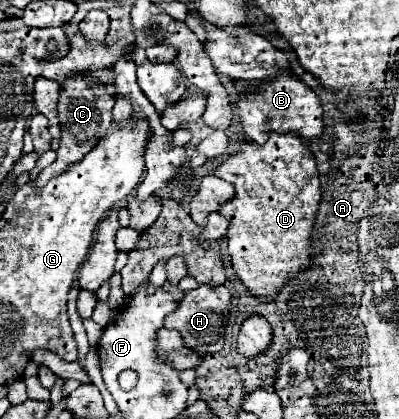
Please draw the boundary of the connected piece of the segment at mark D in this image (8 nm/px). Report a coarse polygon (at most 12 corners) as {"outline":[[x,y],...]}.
{"outline":[[297,134],[237,142],[213,174],[251,294],[309,266],[321,200]]}

